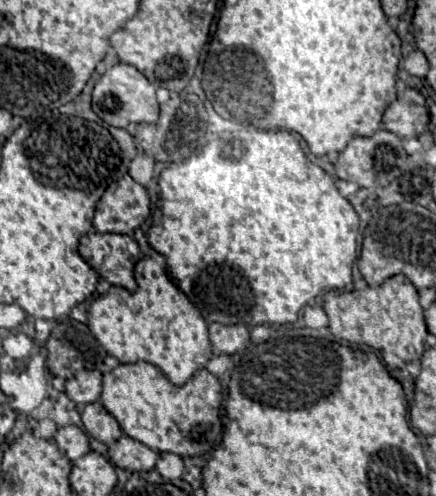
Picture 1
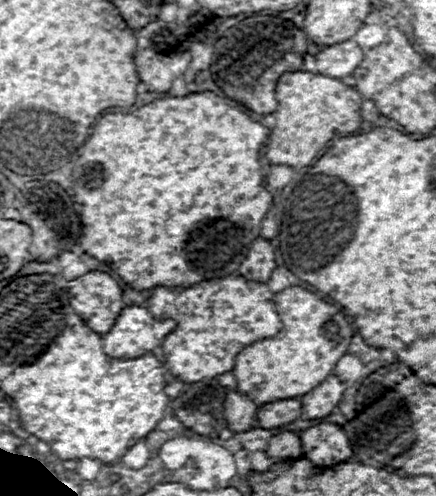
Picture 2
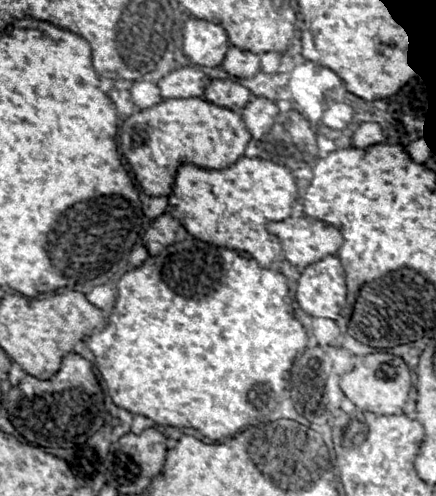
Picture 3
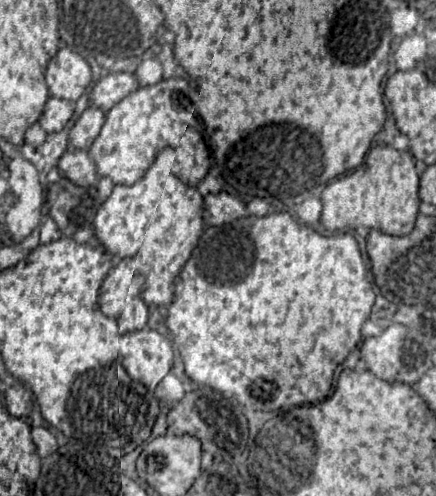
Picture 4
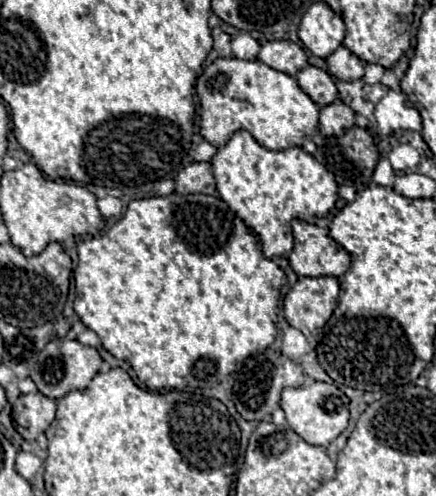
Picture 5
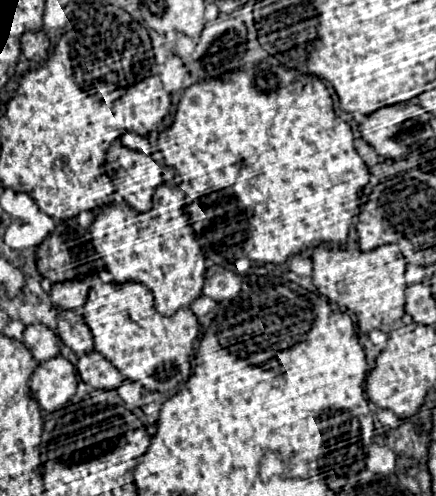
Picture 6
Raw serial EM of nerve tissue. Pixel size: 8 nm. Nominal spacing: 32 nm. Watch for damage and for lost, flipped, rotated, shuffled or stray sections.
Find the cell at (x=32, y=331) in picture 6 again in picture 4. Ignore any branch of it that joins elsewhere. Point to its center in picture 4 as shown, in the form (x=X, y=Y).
(x=57, y=112)

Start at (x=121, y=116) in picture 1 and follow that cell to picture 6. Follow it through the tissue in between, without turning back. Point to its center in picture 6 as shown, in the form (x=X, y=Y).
(x=170, y=0)

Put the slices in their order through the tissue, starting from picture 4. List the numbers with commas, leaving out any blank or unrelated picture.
4, 2, 3, 1, 5, 6

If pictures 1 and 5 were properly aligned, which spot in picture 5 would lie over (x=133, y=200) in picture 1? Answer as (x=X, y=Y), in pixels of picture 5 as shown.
(x=299, y=311)

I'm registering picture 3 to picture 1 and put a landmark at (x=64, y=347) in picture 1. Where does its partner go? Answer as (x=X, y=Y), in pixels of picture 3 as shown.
(x=298, y=138)

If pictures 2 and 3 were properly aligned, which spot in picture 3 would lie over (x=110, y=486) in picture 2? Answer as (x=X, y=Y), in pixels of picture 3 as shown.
(x=408, y=123)

